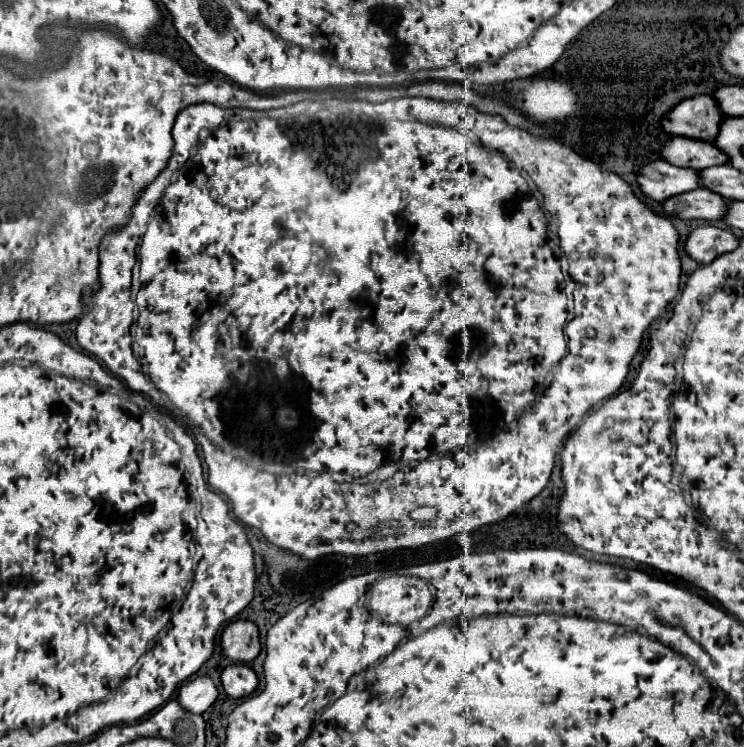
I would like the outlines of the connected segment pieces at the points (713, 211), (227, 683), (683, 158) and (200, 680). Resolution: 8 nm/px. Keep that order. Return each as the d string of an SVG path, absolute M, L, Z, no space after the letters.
M694 188L680 196L672 196L662 202L662 212L668 216L678 216L686 220L720 220L726 214L726 202L722 196L706 190Z
M230 664L222 670L220 682L222 682L222 688L224 688L226 696L236 700L236 698L250 696L256 690L258 676L246 664Z
M670 138L662 144L660 154L670 164L692 170L702 170L728 162L728 158L712 142L692 138Z
M198 676L190 682L184 682L178 690L178 702L184 710L192 714L206 712L218 698L218 690L208 676Z

